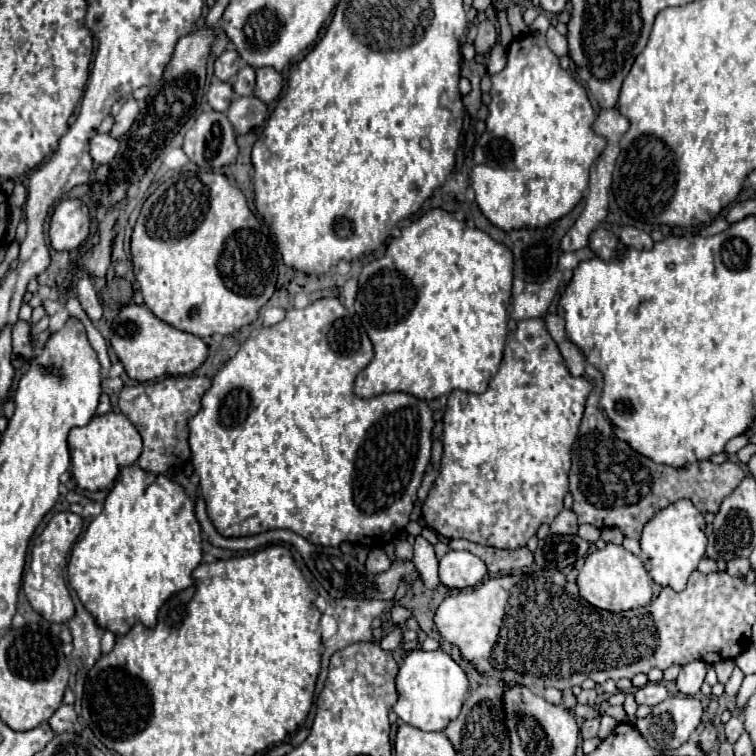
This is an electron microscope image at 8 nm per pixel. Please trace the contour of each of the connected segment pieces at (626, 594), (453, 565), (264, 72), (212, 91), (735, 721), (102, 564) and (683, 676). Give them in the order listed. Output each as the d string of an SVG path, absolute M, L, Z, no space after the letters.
M608 544L602 550L594 550L586 558L584 568L580 570L576 582L578 582L580 596L584 600L608 612L624 612L624 610L640 608L650 604L652 600L652 578L646 572L642 560L616 544Z
M450 550L440 560L440 582L446 588L472 588L488 576L486 564L472 552Z
M258 68L256 70L256 90L254 94L262 102L272 102L282 92L282 76L274 68Z
M212 78L212 84L208 88L208 104L218 110L218 112L226 112L230 102L234 98L234 88L230 82L222 82L218 78Z
M730 718L728 722L726 722L726 738L734 744L736 740L738 740L738 736L744 732L744 728L742 728L742 720L740 718Z
M134 464L134 466L128 466L128 468L122 468L120 480L114 484L110 494L106 496L102 512L90 522L88 530L84 532L84 536L76 542L76 546L72 550L72 556L70 556L70 562L68 562L68 582L74 588L74 592L78 594L80 602L84 604L84 608L88 608L88 612L96 618L96 624L100 624L102 628L114 632L116 636L122 636L122 634L126 634L130 630L130 624L136 624L136 622L142 622L142 624L146 624L146 628L152 628L156 624L156 616L158 616L158 610L162 608L162 604L170 596L174 596L174 594L190 588L190 584L194 584L192 572L194 572L194 568L200 562L202 562L202 530L200 530L200 524L198 524L198 520L194 516L194 502L192 502L192 498L184 492L182 486L174 484L166 476L156 476L156 474L144 472L142 468L138 468Z
M700 660L682 666L682 670L676 678L676 688L686 696L696 696L700 692L700 686L704 684L708 670L710 670L710 664L700 662Z

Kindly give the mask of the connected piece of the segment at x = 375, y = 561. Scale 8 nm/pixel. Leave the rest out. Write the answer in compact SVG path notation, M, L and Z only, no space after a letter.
M372 550L366 560L366 570L372 574L382 574L390 568L390 560L382 550Z

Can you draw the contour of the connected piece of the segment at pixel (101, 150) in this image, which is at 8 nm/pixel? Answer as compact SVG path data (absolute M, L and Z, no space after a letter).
M110 132L96 134L90 140L90 156L96 164L110 164L118 154L118 138L114 138Z

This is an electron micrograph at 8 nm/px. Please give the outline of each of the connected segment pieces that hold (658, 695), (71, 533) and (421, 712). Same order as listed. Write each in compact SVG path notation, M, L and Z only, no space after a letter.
M648 682L646 686L638 688L634 696L636 696L636 702L638 702L638 704L656 706L656 704L660 704L662 700L668 698L668 690L666 690L666 686L662 686L662 684L652 684L652 682Z
M58 512L48 522L44 532L34 540L32 548L32 564L30 570L24 574L22 590L30 602L30 606L46 620L50 622L66 622L74 616L74 602L70 598L70 592L64 582L64 568L68 562L68 554L72 544L82 532L82 518L72 512Z
M416 648L402 662L396 676L396 688L398 702L394 704L394 712L398 714L398 718L414 728L438 732L458 718L464 696L468 692L468 678L464 670L444 650L426 652L422 648Z

